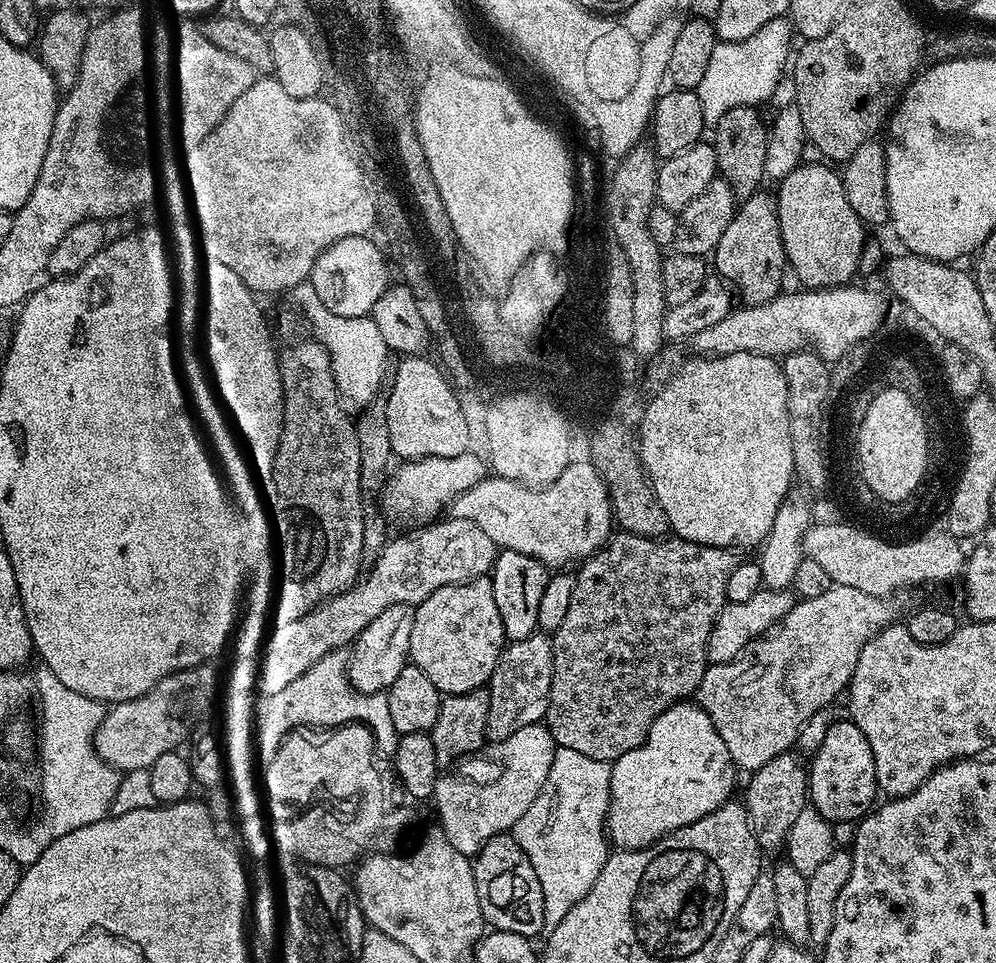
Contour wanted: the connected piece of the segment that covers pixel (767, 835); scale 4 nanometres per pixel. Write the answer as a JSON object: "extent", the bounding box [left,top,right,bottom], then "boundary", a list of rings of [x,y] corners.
{"extent":[742,750,810,853],"boundary":[[[789,750],[778,754],[778,758],[770,758],[766,766],[751,773],[748,793],[742,797],[752,820],[752,833],[765,853],[776,852],[785,847],[788,842],[788,831],[794,822],[798,822],[798,814],[810,804],[810,789],[808,787],[809,769],[799,760],[801,757],[795,751]]]}

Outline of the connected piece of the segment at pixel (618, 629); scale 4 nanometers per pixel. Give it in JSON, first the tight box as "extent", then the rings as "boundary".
{"extent":[546,532,740,762],"boundary":[[[632,532],[615,533],[594,556],[583,561],[576,574],[574,595],[570,598],[570,607],[563,618],[562,626],[554,633],[552,649],[554,650],[554,674],[552,675],[552,702],[550,715],[546,723],[552,729],[557,745],[561,748],[578,750],[578,754],[586,754],[590,758],[614,762],[622,758],[630,750],[642,746],[648,738],[650,726],[670,706],[695,697],[700,690],[704,671],[708,669],[708,643],[717,618],[727,603],[727,585],[740,563],[740,558],[733,549],[724,547],[708,547],[682,540],[677,536],[661,539],[650,539]]]}

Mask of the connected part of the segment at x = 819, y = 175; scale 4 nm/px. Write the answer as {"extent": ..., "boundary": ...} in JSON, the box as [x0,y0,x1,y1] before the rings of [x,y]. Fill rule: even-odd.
{"extent":[774,163,866,289],"boundary":[[[801,163],[792,173],[779,181],[780,189],[774,192],[776,198],[776,209],[782,238],[784,239],[784,249],[788,255],[788,264],[796,271],[796,276],[801,280],[805,289],[809,288],[838,288],[849,283],[848,280],[860,271],[860,255],[864,249],[866,239],[866,226],[854,214],[850,207],[850,202],[846,202],[846,190],[841,173],[836,172],[835,167],[827,163],[820,164]]]}

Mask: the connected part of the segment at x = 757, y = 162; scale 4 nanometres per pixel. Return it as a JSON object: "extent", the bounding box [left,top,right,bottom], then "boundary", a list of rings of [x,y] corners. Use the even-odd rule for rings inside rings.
{"extent":[714,106,769,201],"boundary":[[[738,106],[734,110],[726,110],[722,118],[714,125],[716,140],[716,167],[719,175],[730,182],[737,201],[749,200],[761,191],[760,184],[766,180],[766,148],[769,140],[769,125],[764,125],[760,117],[761,109],[756,106]]]}

